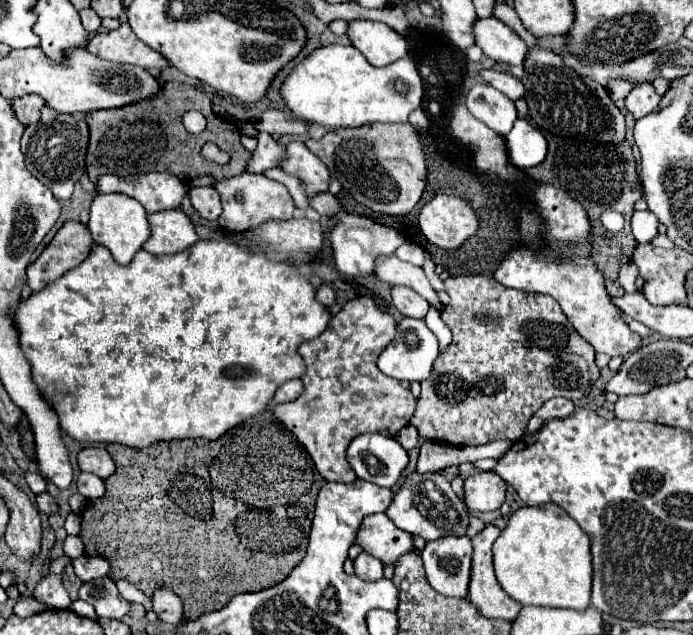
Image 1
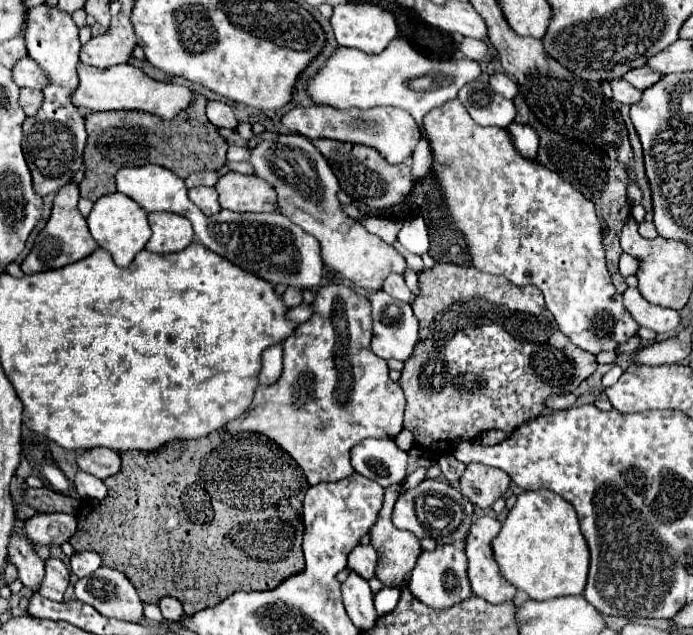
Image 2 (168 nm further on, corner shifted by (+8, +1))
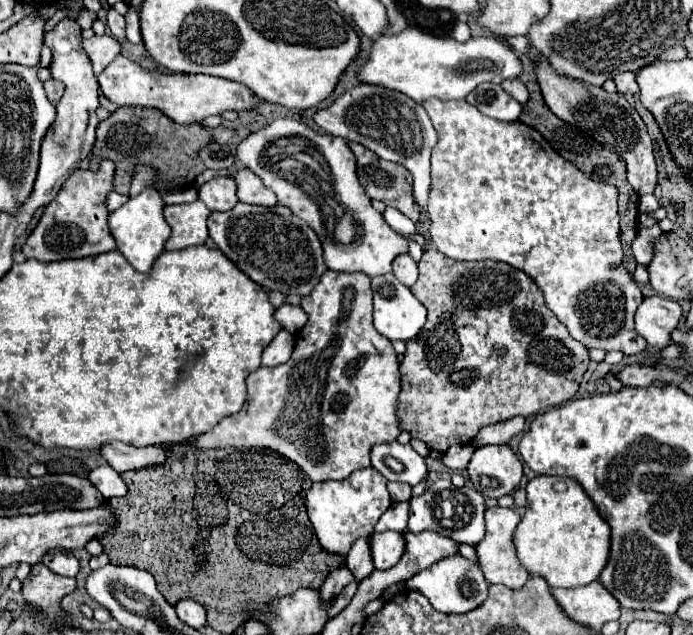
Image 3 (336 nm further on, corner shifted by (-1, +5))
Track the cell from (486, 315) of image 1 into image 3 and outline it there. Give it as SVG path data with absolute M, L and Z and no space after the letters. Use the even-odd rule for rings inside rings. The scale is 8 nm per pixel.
M437 249L423 253L413 295L427 309L427 323L417 339L409 339L399 365L401 393L397 399L399 429L421 439L429 449L445 453L451 445L471 443L481 427L511 417L535 415L561 405L579 389L589 355L543 303L539 287L519 269L499 261L453 261Z

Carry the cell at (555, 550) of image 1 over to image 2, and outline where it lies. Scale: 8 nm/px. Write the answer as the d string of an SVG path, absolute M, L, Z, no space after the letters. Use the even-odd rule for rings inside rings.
M538 489L520 493L500 533L492 541L492 551L500 575L534 601L582 595L584 591L590 559L588 545L580 533L574 507L552 491Z

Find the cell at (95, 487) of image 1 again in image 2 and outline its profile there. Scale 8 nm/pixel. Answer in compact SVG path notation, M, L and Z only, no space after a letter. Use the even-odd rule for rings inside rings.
M78 471L74 477L74 485L76 491L80 493L80 497L88 497L88 499L104 499L106 497L106 487L98 477L92 477L86 471Z

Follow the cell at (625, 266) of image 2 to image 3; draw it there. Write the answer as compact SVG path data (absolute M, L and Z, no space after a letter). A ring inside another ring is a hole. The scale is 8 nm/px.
M655 219L656 223L651 229L639 229L637 237L633 239L633 255L637 259L637 263L647 265L653 259L653 251L655 251L655 239L661 235L659 229L659 220Z

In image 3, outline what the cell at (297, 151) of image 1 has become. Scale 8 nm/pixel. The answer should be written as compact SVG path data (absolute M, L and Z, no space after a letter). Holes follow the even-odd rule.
M275 119L263 129L251 133L237 145L237 159L259 175L265 187L273 189L277 201L289 207L301 217L321 239L325 251L325 265L333 271L361 271L369 277L391 271L391 263L397 255L407 253L407 241L395 233L379 211L373 209L371 199L365 195L357 179L355 155L347 141L329 133L319 133L295 119ZM335 209L349 213L361 227L361 237L349 245L337 243L333 233L327 231L327 217L335 215Z

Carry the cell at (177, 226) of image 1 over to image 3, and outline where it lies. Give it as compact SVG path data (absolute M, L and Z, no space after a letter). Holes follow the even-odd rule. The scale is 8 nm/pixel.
M199 199L193 203L167 205L165 219L171 225L173 233L165 245L165 249L185 249L191 245L203 245L209 237L207 233L207 217L211 211Z

